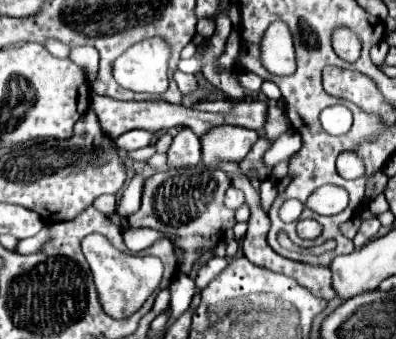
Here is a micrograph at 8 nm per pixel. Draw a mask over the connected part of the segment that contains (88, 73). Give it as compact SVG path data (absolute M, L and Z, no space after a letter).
M75 47L69 57L75 65L81 65L81 69L85 69L85 79L89 81L89 85L93 85L97 77L97 69L99 69L97 49L95 47Z

